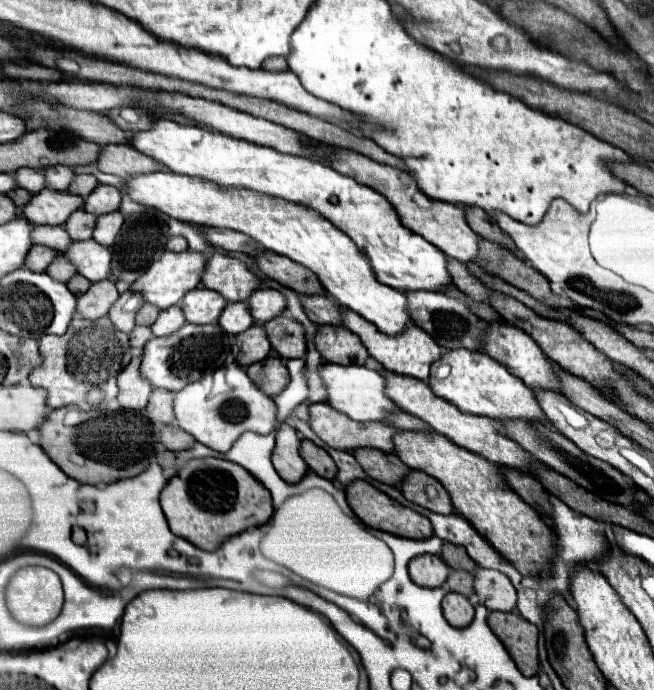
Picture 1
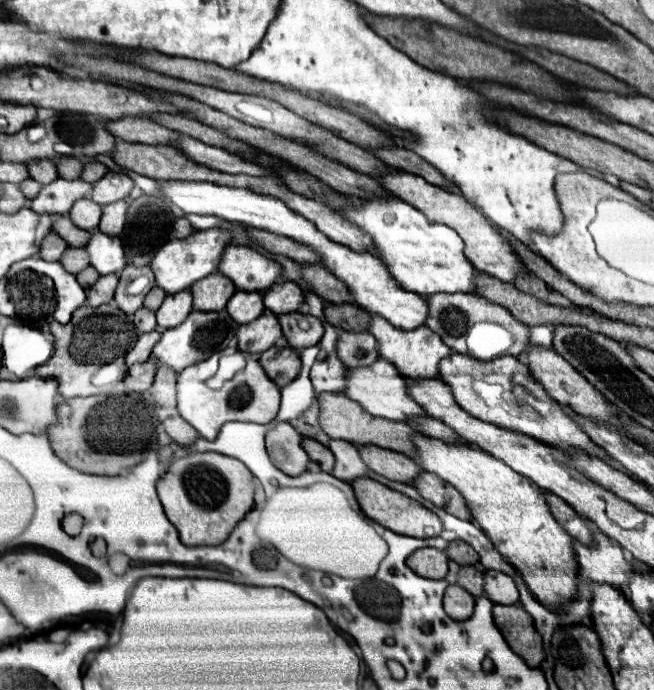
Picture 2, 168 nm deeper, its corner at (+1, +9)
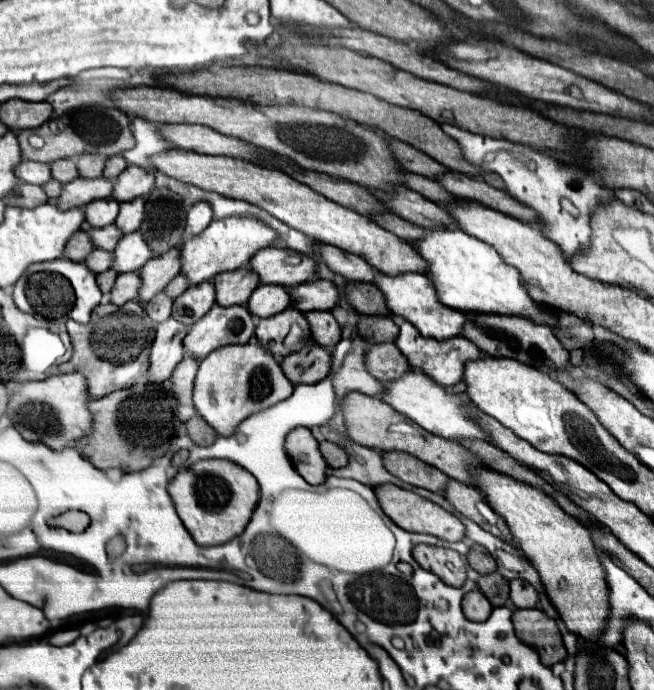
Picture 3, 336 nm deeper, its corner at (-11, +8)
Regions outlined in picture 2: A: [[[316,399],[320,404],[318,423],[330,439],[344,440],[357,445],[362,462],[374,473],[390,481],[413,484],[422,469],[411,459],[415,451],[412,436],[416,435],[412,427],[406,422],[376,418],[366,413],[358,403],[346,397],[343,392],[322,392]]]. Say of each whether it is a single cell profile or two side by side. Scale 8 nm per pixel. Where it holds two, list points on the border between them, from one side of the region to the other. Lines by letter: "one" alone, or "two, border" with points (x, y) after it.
A: two, border (357, 446), (361, 444), (377, 444), (399, 451), (410, 458)

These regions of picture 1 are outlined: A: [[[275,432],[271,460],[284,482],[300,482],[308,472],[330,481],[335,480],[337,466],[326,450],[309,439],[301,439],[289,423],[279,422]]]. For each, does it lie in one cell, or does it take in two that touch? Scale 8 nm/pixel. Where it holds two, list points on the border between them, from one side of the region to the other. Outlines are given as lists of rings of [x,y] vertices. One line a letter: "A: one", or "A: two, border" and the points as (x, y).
A: two, border (301, 439), (299, 441), (299, 454), (309, 471)

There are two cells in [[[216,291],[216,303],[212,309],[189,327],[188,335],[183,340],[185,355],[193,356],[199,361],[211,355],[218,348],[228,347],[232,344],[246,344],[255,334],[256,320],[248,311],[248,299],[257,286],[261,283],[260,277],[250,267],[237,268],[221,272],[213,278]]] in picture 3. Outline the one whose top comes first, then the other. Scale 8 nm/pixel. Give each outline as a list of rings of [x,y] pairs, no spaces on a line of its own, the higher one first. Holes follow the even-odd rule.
[[[250,267],[221,272],[213,278],[216,303],[222,307],[247,305],[248,299],[261,283],[260,277]]]
[[[215,303],[201,320],[189,327],[188,335],[183,340],[185,355],[202,361],[204,357],[211,355],[211,352],[218,348],[228,347],[232,344],[246,344],[255,334],[255,325],[256,320],[251,316],[247,305],[222,307]]]

